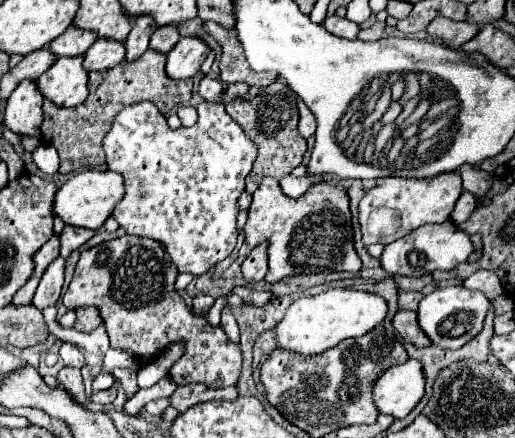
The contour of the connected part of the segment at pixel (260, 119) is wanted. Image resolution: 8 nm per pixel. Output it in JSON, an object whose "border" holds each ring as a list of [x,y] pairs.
{"border":[[[277,80],[273,86],[261,88],[261,92],[253,98],[235,100],[225,106],[227,114],[241,124],[247,138],[251,138],[259,148],[259,158],[253,164],[251,174],[247,176],[247,192],[253,194],[263,178],[271,176],[275,180],[281,180],[283,176],[291,174],[293,168],[297,168],[303,160],[303,154],[307,152],[307,140],[297,132],[297,94],[289,88],[289,84]]]}

